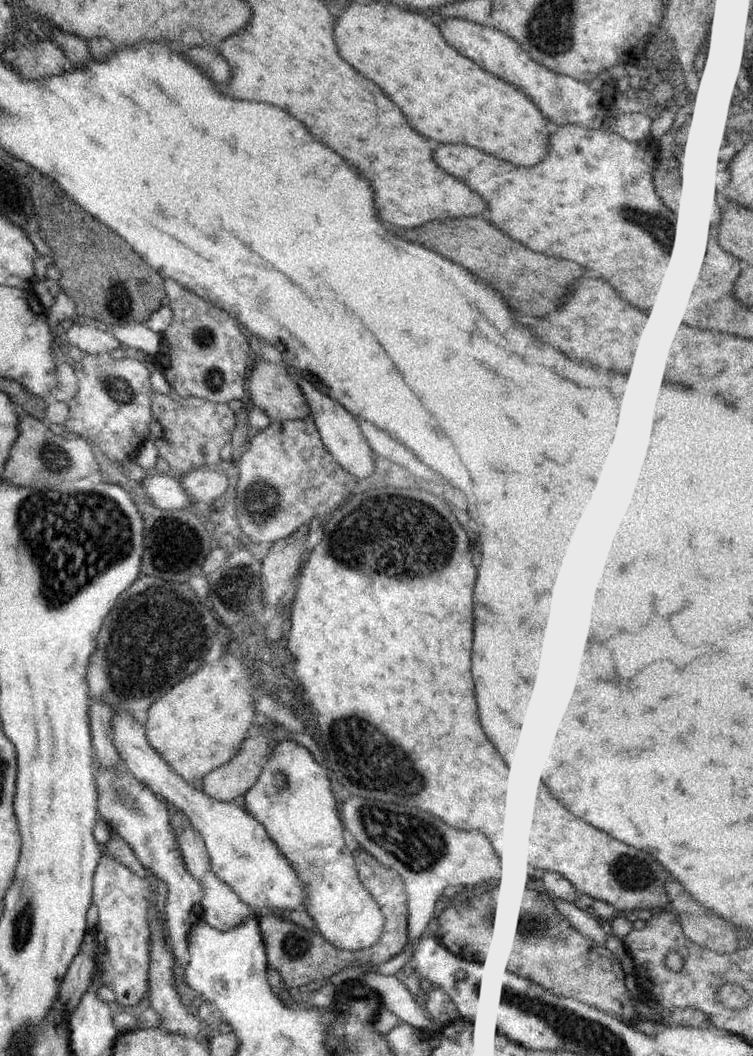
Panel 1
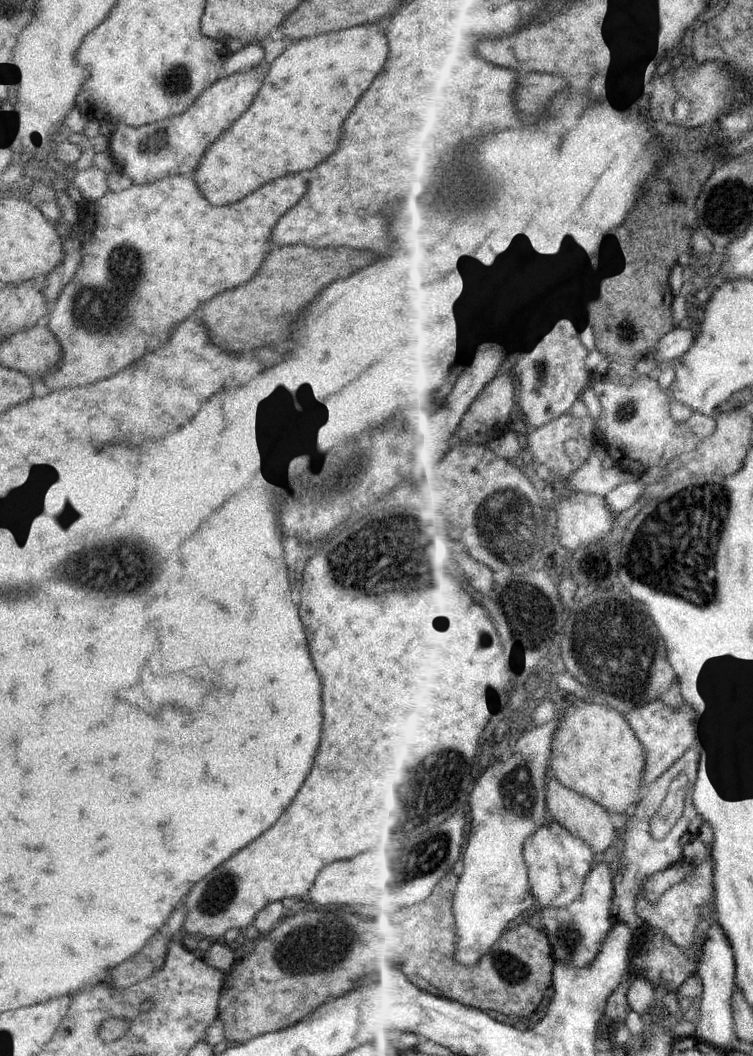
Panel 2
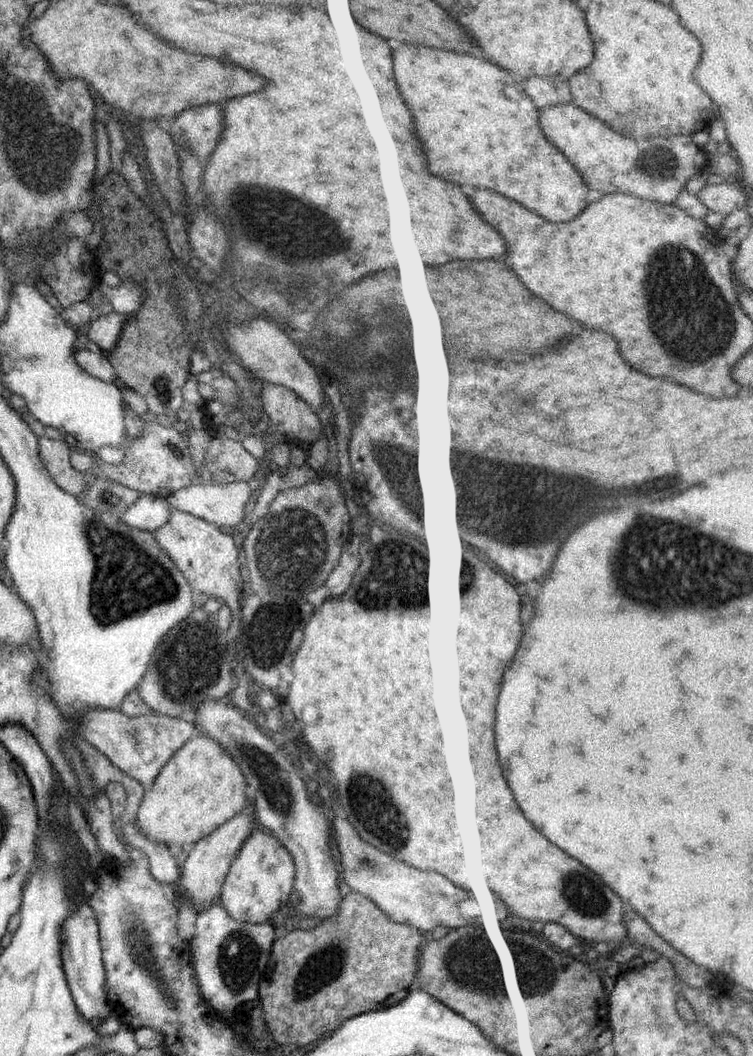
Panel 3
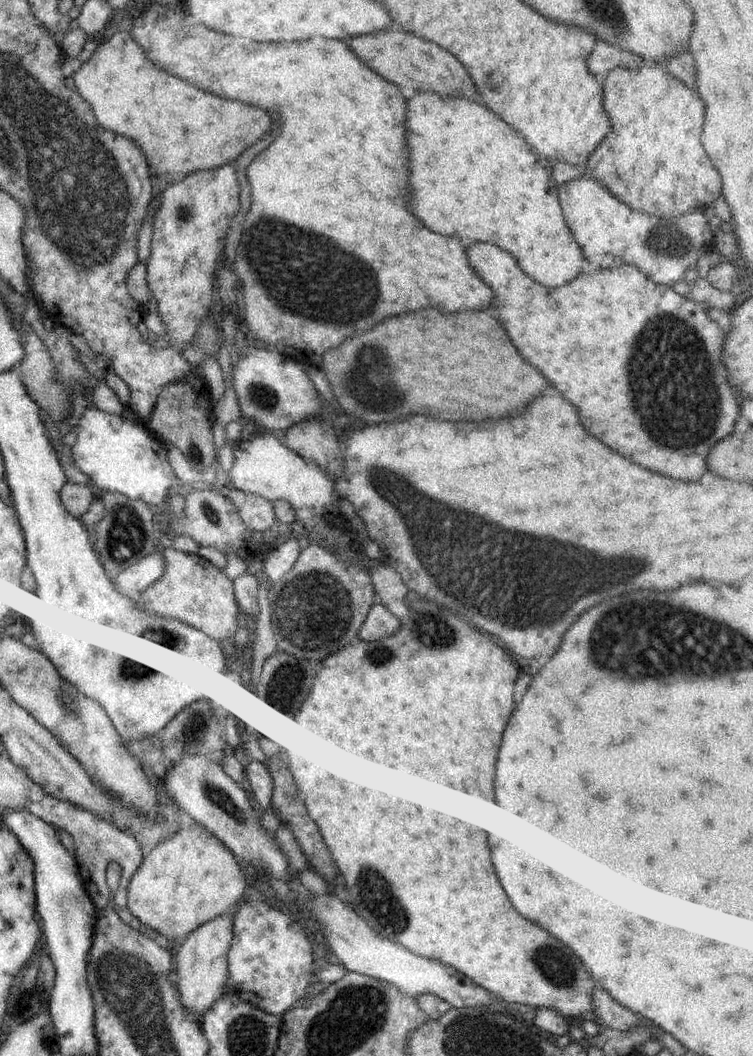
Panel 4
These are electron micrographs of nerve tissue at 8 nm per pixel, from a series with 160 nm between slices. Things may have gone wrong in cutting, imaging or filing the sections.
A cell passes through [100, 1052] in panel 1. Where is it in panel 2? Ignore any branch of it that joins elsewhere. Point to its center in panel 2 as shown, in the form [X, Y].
[715, 967]

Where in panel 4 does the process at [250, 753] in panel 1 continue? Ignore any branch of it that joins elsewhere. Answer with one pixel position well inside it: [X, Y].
[202, 973]

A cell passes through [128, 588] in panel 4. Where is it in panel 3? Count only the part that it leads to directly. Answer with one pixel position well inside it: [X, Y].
[150, 513]

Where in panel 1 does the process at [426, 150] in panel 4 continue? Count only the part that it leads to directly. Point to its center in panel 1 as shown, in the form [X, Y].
[445, 98]

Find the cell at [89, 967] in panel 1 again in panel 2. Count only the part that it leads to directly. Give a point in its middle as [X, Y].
[746, 1028]

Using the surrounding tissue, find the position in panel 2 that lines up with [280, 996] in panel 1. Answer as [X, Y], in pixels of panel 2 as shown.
[535, 1018]

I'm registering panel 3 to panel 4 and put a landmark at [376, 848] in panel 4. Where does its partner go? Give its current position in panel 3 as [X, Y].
[368, 771]

